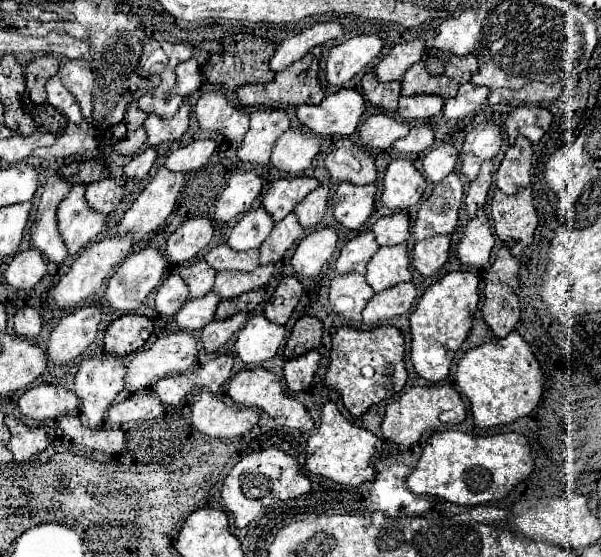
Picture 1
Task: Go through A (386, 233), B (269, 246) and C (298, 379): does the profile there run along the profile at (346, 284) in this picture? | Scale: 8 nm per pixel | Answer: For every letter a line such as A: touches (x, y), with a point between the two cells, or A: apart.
A: apart
B: apart
C: apart

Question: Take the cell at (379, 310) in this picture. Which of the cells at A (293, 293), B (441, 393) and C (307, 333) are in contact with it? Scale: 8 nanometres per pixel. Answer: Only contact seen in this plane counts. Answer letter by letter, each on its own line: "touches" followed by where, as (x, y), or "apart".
A: apart
B: apart
C: apart

